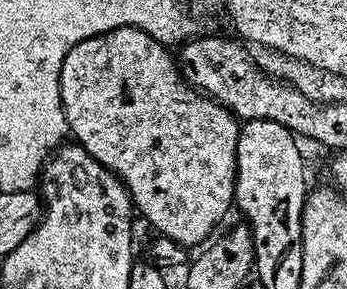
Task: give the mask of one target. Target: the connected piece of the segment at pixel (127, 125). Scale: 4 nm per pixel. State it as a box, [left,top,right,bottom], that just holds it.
[60,28,242,246]

